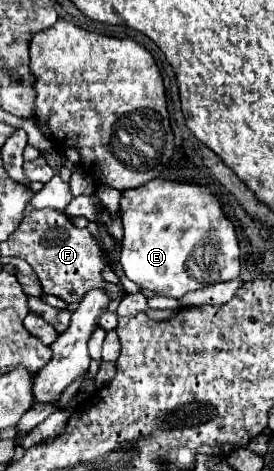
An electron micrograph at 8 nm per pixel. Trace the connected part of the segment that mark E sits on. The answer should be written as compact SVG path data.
M158 177L122 193L124 241L120 263L130 281L156 295L180 299L206 285L240 275L240 245L234 223L224 215L220 199L196 181Z

